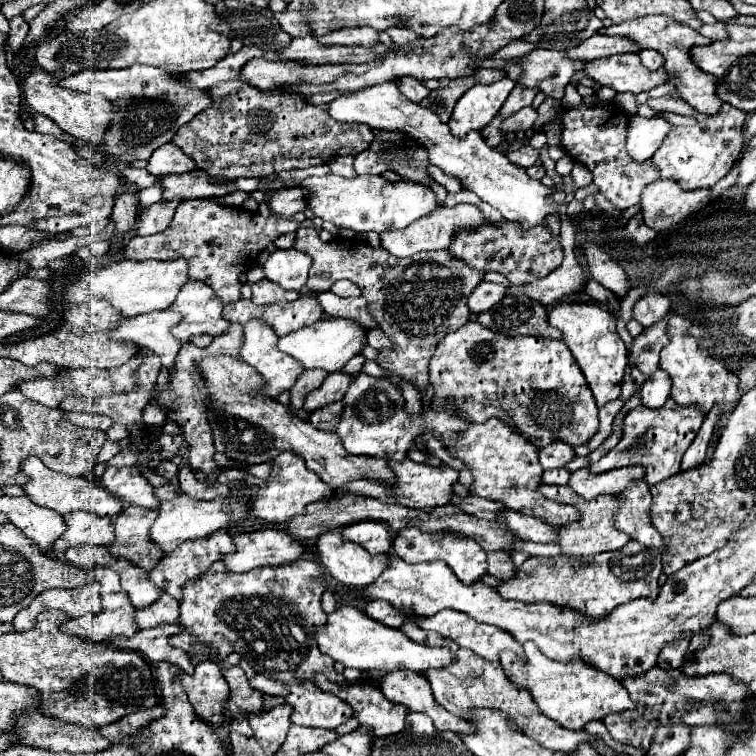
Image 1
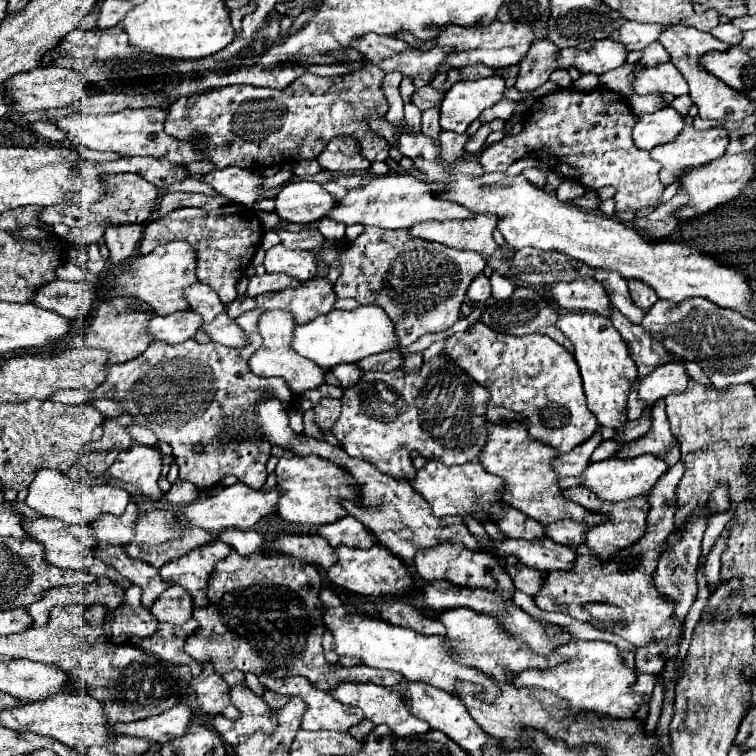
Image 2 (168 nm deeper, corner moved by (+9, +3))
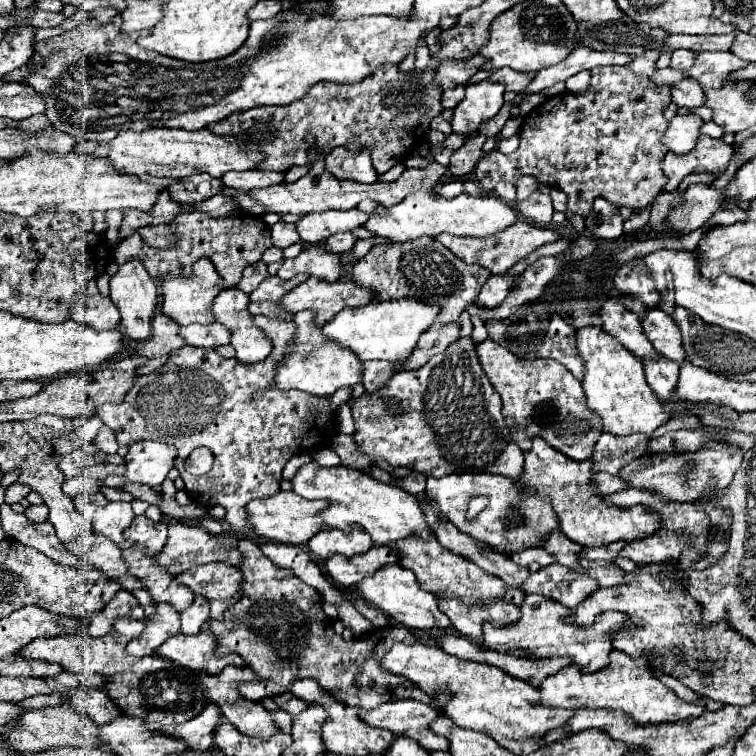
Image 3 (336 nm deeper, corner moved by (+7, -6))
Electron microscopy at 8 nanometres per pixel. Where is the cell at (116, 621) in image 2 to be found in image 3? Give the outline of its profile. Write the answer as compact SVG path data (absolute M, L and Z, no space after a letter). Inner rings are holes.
M154 603L154 615L146 619L144 631L140 637L128 641L126 651L130 655L152 655L156 651L156 647L160 647L168 637L176 635L180 631L180 623L178 617L180 613L170 609L170 605L166 603Z

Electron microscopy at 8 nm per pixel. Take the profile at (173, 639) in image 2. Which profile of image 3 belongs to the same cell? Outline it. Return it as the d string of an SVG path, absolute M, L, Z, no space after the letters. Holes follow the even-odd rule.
M202 625L202 629L196 635L174 635L164 645L158 647L158 655L164 659L174 661L176 665L188 667L192 671L206 671L210 675L220 673L226 665L244 667L244 659L238 655L226 655L222 659L214 657L216 641L210 633L208 625Z

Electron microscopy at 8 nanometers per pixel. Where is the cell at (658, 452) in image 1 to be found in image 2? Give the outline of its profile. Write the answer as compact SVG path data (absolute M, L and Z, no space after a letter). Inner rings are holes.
M658 400L654 410L652 410L652 416L654 416L654 424L650 428L648 434L640 436L636 442L628 444L624 450L620 450L616 456L636 456L636 454L654 454L654 456L660 456L668 466L676 464L680 460L680 450L678 450L678 444L676 444L676 438L674 434L670 432L670 424L668 424L668 418L666 418L666 404L664 400Z

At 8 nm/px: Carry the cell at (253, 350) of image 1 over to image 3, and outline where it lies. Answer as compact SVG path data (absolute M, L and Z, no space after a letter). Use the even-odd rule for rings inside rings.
M296 313L294 319L296 333L294 341L288 345L288 353L276 363L274 383L278 389L300 389L316 397L330 397L340 387L350 387L358 383L358 369L362 365L356 361L350 349L338 349L338 345L330 345L326 337L322 337L322 329L314 329L314 321L310 321L310 313Z

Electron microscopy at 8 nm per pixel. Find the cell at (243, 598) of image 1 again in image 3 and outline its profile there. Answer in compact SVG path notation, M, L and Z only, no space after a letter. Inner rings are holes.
M248 539L238 541L238 551L242 553L242 595L236 605L224 613L222 621L208 621L210 631L218 641L216 655L224 657L226 653L236 653L244 657L254 673L258 673L256 681L240 683L238 693L246 699L262 701L264 697L286 693L290 681L310 677L326 691L342 691L344 699L340 699L340 703L364 709L374 709L384 703L386 685L392 683L390 673L382 673L380 669L382 653L386 653L396 641L416 641L416 637L406 627L384 627L348 643L336 633L332 639L332 619L326 617L322 595L314 587L302 583L294 573L274 565L262 549Z

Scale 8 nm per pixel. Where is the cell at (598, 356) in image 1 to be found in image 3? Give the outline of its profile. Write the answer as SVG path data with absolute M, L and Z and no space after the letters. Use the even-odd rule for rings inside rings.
M582 327L576 329L576 345L586 367L582 379L586 403L590 411L602 417L604 433L612 435L652 433L656 427L660 427L670 419L670 413L662 409L658 397L648 387L642 363L616 337L608 335L600 327Z

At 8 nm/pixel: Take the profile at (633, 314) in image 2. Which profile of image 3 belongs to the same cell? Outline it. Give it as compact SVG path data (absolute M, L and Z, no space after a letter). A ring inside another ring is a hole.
M650 309L640 319L644 335L650 339L654 349L662 353L668 359L674 359L678 363L684 361L684 349L682 349L682 337L672 321L670 315L666 315L662 309Z

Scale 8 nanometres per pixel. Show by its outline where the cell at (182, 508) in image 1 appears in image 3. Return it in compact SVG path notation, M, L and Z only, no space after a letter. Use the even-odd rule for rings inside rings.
M278 491L272 497L252 499L246 505L246 515L248 515L248 523L252 525L258 537L266 541L276 541L276 543L302 545L302 543L308 543L308 539L322 529L322 521L314 517L318 509L322 509L322 501L308 501L304 497L298 497L292 491Z

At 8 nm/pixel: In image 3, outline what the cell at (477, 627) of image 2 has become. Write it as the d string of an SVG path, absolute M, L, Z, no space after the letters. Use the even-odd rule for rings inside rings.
M526 595L524 603L520 605L520 619L516 623L494 627L490 623L482 625L482 645L486 649L506 647L508 651L522 651L530 659L554 659L554 657L570 657L582 673L594 673L608 665L608 653L612 651L612 635L614 631L624 627L624 615L622 613L602 613L596 619L596 625L590 629L566 625L562 621L562 613L570 613L564 605L554 605L554 601L546 601L538 595Z

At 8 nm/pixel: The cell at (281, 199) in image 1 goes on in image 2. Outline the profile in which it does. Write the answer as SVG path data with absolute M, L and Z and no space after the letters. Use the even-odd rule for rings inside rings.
M316 182L286 184L276 198L276 214L282 220L296 224L314 224L322 220L334 206L336 198Z

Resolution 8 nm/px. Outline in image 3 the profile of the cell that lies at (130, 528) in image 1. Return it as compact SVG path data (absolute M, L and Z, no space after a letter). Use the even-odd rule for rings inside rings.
M170 523L166 545L154 557L154 561L174 575L178 575L178 573L182 573L194 565L204 565L204 563L212 563L212 561L224 561L228 565L238 565L240 553L236 549L236 543L238 543L238 539L232 535L212 535L212 533L198 529L198 527L188 527L182 523Z

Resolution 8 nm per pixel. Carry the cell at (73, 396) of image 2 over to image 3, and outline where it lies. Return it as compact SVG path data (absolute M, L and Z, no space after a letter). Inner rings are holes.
M256 315L253 319L274 343L272 353L264 361L244 365L238 359L220 357L214 349L186 345L184 349L172 351L168 361L158 371L150 375L138 375L122 403L110 403L110 405L104 403L96 409L96 415L102 419L102 423L108 425L112 431L118 431L116 439L120 445L130 445L142 439L172 443L178 449L178 457L174 465L180 471L180 477L184 479L190 499L200 507L212 507L216 503L222 505L226 509L228 525L236 531L246 529L246 513L244 513L246 501L258 497L270 497L276 491L280 491L282 467L294 453L302 453L320 445L330 445L332 435L336 433L336 419L330 413L328 397L320 399L320 397L310 397L310 393L304 391L278 391L274 387L272 377L276 363L288 353L287 347L294 341L296 324L276 317L270 319L264 315ZM194 447L208 447L214 453L216 465L212 465L208 475L196 477L186 473L184 461L188 453L194 451Z

